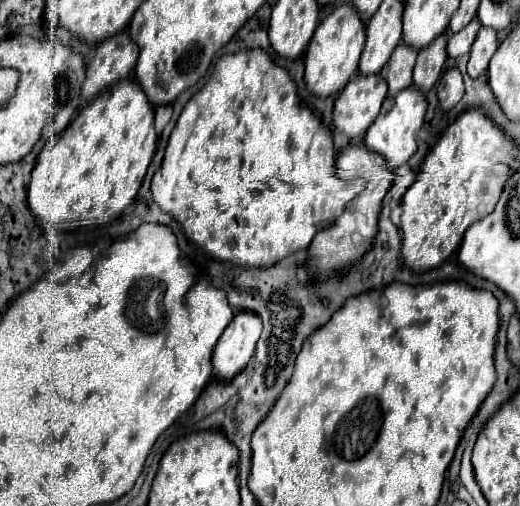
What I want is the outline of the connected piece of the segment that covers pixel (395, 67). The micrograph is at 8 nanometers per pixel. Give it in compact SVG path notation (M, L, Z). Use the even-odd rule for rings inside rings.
M400 44L394 50L388 64L380 72L380 76L388 84L388 96L394 96L396 92L412 86L412 68L416 64L416 54L418 54L418 50L406 46L406 44Z

